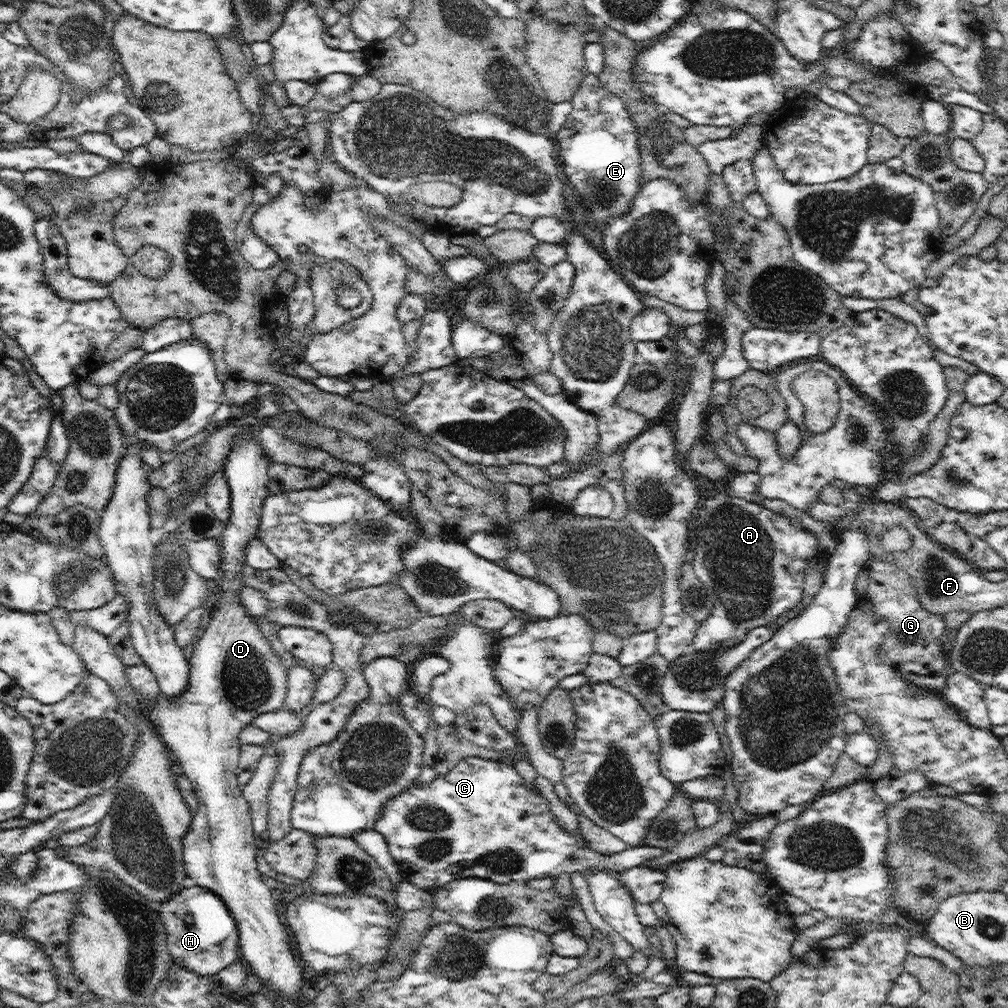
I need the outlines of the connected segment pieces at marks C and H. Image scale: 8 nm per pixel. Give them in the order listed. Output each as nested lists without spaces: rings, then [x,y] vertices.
[[[468,756],[460,760],[458,764],[452,768],[448,774],[444,776],[440,775],[436,777],[436,780],[430,782],[430,784],[421,784],[416,782],[410,790],[404,790],[399,795],[392,798],[391,801],[386,803],[386,806],[380,811],[379,817],[374,823],[374,830],[377,830],[385,839],[390,849],[392,858],[396,861],[396,864],[400,867],[400,874],[403,880],[410,880],[420,888],[426,888],[430,892],[436,891],[441,886],[452,882],[453,880],[460,878],[483,878],[498,884],[504,884],[512,881],[529,881],[532,879],[548,878],[552,877],[555,880],[562,874],[568,873],[569,875],[574,872],[585,874],[590,871],[614,871],[620,874],[622,871],[628,870],[633,866],[644,865],[649,860],[654,860],[665,853],[665,849],[658,847],[649,847],[643,844],[642,846],[628,847],[622,852],[615,854],[614,856],[606,856],[600,854],[586,845],[584,839],[578,838],[567,831],[567,828],[561,826],[556,820],[554,813],[551,811],[551,806],[548,804],[549,800],[544,798],[543,794],[535,789],[528,789],[526,783],[522,779],[522,776],[518,774],[518,771],[514,768],[514,765],[510,762],[492,761],[481,757]]]
[[[203,886],[183,888],[161,903],[160,922],[167,932],[167,949],[180,966],[200,976],[210,976],[232,964],[240,956],[236,920],[221,898]]]

